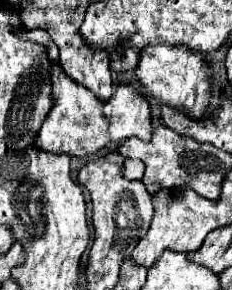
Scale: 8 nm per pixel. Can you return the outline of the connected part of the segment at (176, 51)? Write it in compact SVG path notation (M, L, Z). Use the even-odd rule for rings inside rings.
M149 46L141 50L139 64L135 68L137 80L143 86L145 92L161 100L163 104L186 112L196 120L203 118L203 112L209 104L211 92L209 92L209 82L211 82L211 70L203 62L203 56L187 50L187 48L173 48L173 46Z

